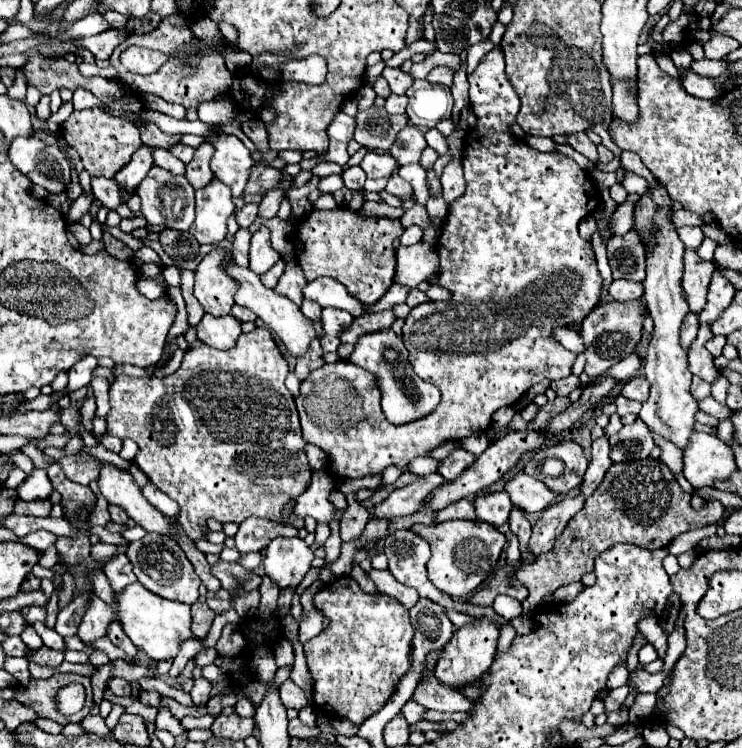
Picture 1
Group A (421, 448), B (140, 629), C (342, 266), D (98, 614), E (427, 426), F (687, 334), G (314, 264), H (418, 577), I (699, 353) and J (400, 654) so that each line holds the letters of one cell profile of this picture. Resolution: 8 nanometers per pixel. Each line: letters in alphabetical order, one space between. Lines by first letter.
A E
B
C G
D
F
H
I
J

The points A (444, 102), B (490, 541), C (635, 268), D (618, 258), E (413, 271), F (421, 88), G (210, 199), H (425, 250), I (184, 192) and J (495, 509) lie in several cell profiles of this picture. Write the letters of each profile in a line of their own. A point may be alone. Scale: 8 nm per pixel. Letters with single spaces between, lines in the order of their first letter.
A F
B
C D
E H
G
I
J

